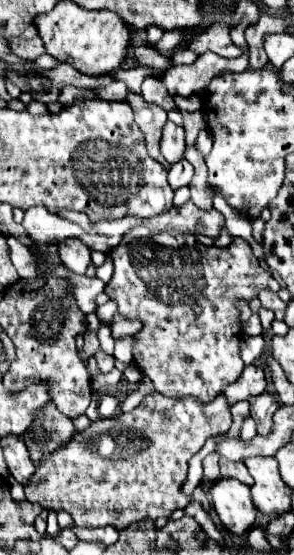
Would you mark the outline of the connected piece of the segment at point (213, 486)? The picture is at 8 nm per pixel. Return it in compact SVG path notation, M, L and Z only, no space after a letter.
M219 479L207 485L207 493L211 497L213 509L217 511L221 523L231 533L245 533L251 529L255 521L255 505L251 501L249 485L237 481L237 479Z

